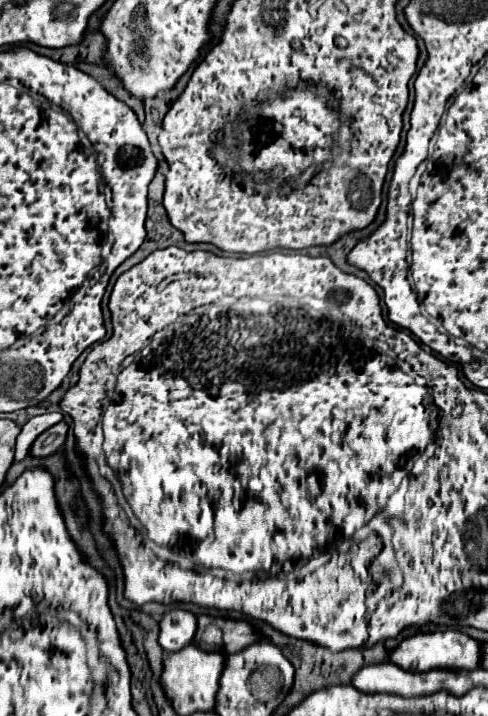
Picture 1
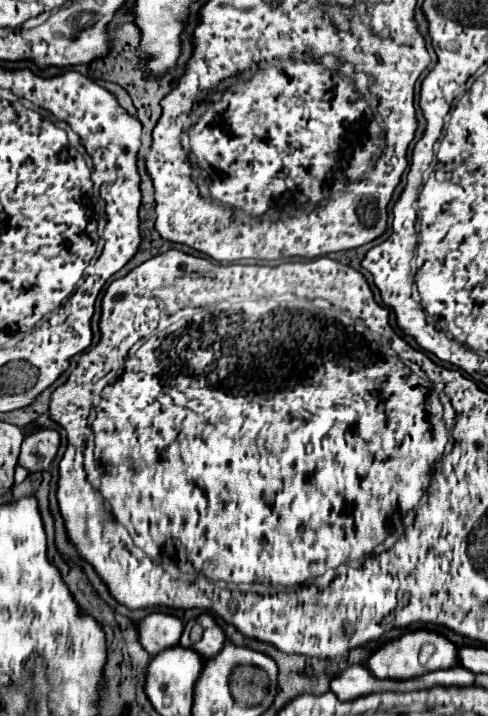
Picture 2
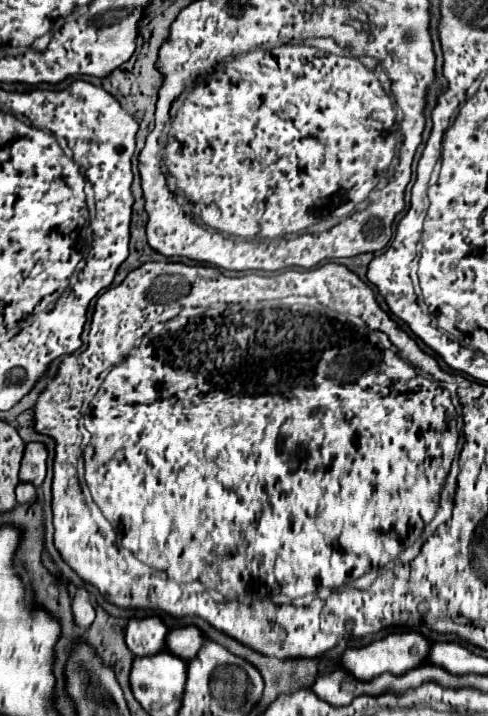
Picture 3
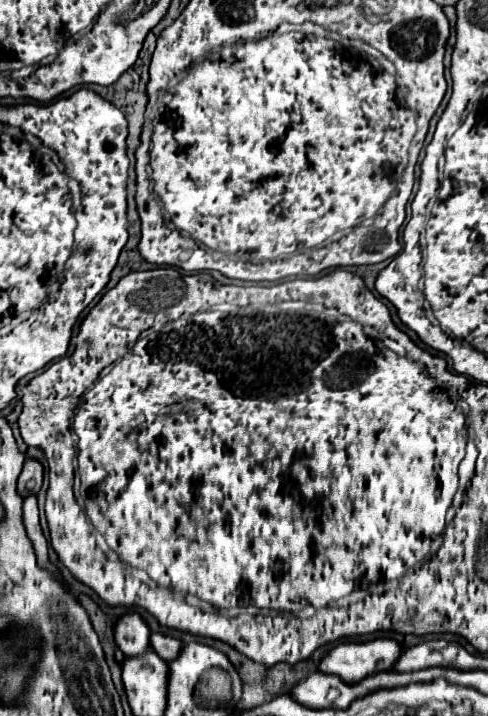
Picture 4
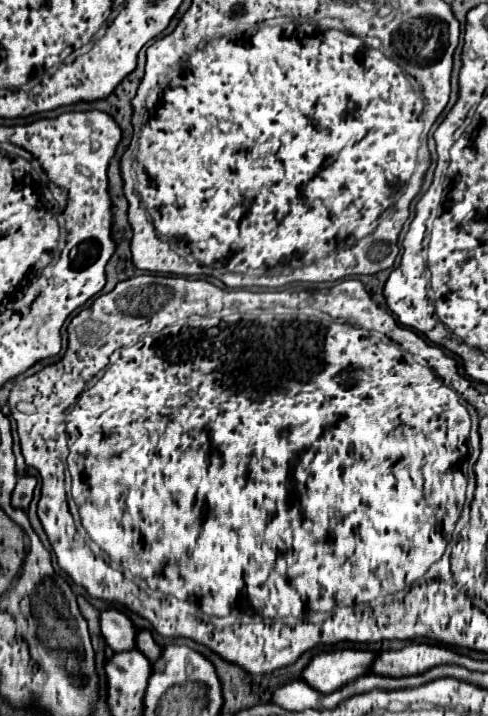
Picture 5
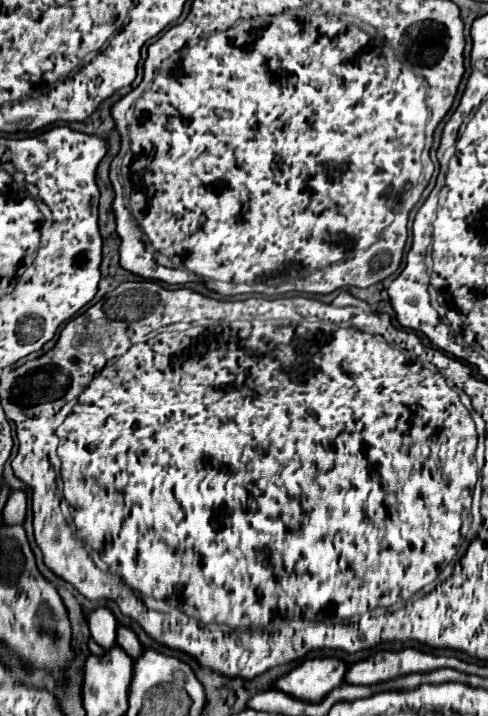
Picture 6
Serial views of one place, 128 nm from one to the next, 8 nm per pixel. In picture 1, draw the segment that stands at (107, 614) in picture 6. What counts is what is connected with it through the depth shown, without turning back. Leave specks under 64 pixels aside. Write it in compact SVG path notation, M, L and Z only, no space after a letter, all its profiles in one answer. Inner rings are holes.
M170 610L160 618L160 646L164 652L178 652L194 642L196 616L186 610Z

